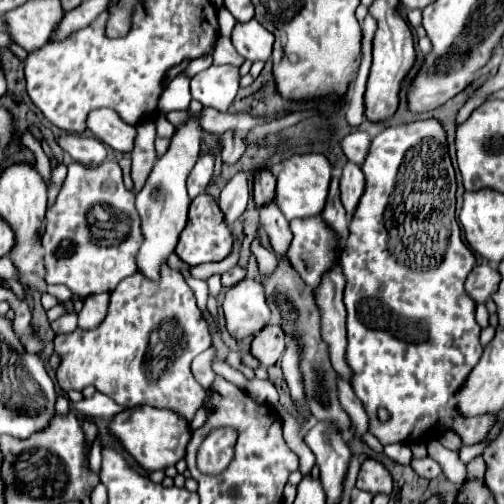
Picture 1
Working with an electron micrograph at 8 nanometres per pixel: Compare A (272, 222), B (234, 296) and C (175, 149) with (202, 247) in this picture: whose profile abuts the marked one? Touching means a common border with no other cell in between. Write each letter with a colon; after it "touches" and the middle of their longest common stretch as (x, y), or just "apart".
A: apart
B: apart
C: touches (185, 225)

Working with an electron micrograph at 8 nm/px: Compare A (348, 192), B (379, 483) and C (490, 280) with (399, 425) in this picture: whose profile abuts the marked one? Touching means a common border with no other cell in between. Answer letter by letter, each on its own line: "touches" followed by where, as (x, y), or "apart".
A: touches (362, 195)
B: apart
C: touches (465, 288)

